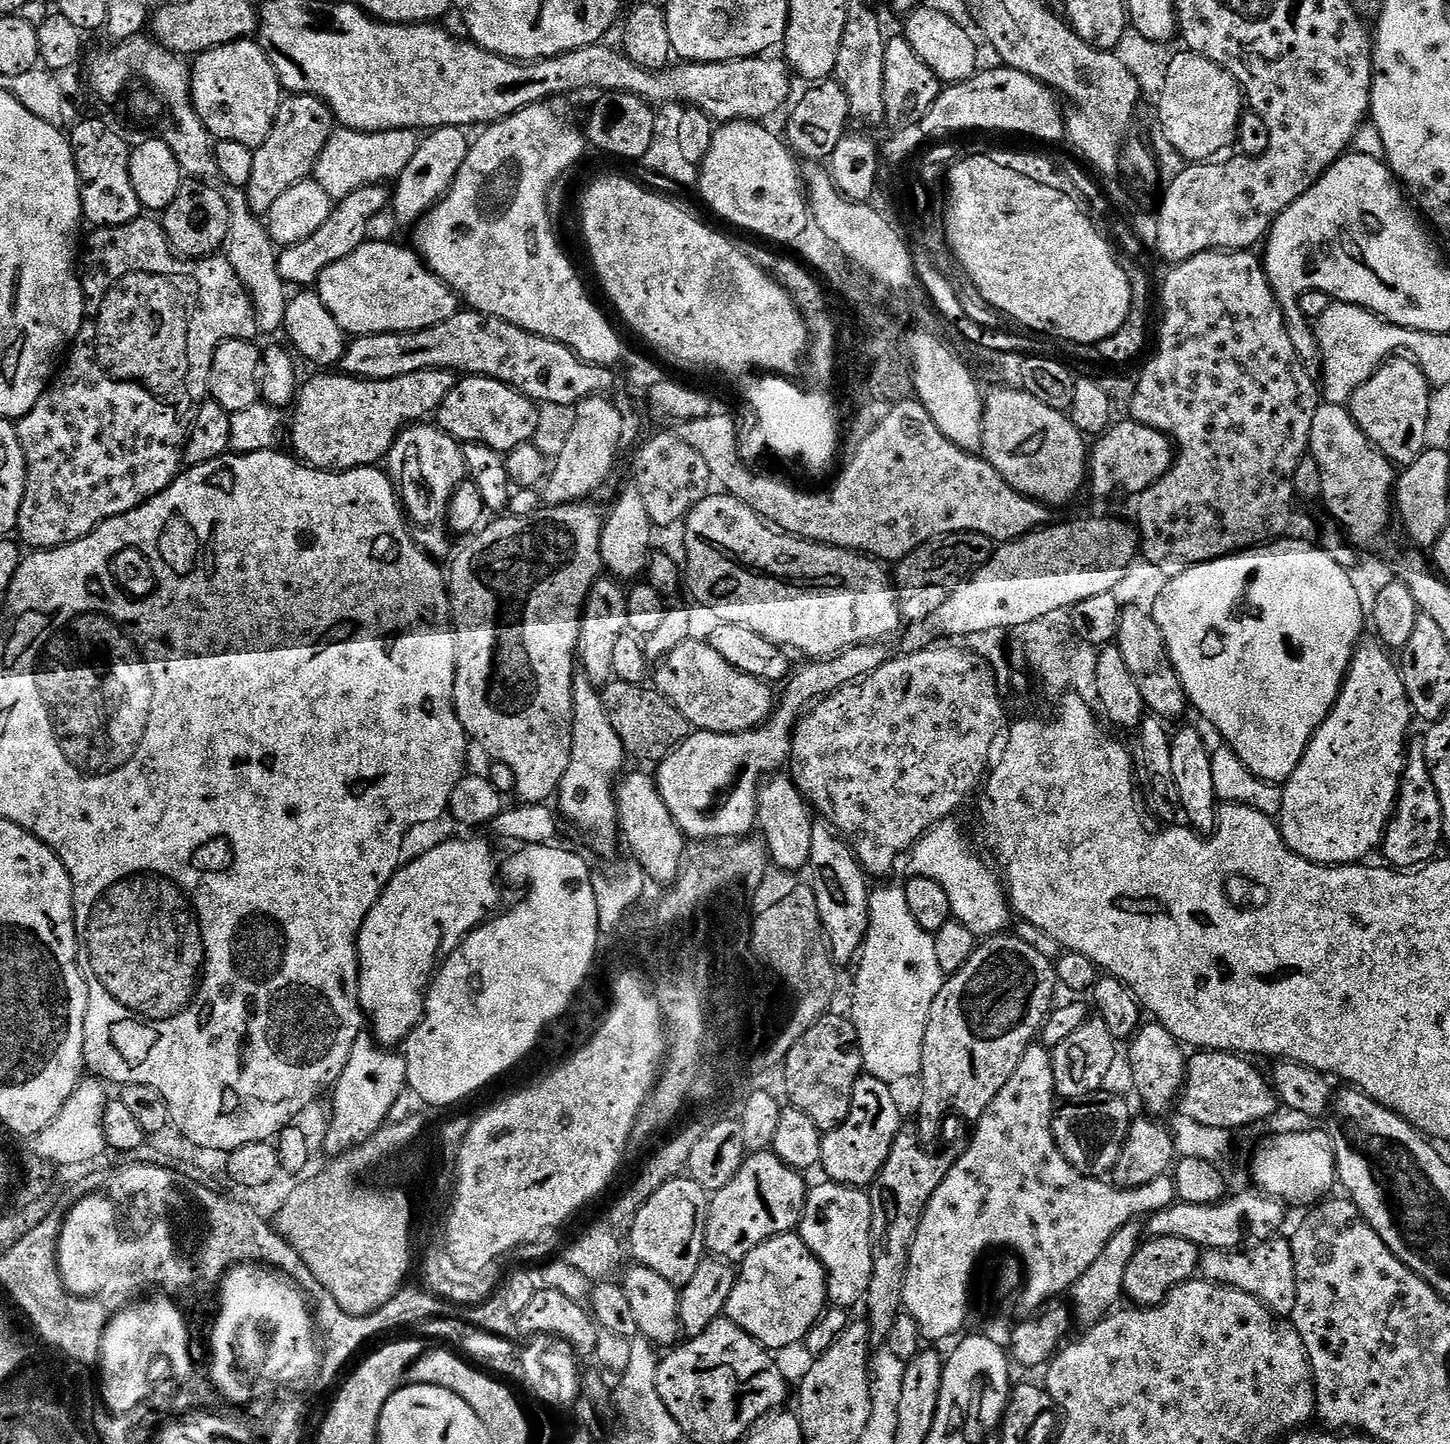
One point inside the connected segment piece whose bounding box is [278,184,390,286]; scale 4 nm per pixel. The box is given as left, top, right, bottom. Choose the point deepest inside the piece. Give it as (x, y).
(347, 228)

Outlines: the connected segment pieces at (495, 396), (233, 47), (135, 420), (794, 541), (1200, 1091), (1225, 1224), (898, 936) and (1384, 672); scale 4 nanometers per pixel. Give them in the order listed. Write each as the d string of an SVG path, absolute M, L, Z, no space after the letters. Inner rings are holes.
M465 375L456 388L450 390L446 402L440 407L438 424L461 445L481 444L495 452L507 454L537 439L539 410L537 401L514 390L509 384L485 376Z
M255 39L235 40L232 44L223 44L211 48L209 52L201 52L195 57L191 69L192 101L198 110L198 118L202 118L206 130L210 130L213 138L217 141L242 142L253 150L266 142L276 124L276 115L282 101L282 85L280 75L274 70L270 58Z
M141 218L139 220L135 220L134 222L130 222L129 224L123 224L122 226L114 226L113 228L96 228L95 231L93 231L93 236L88 240L88 253L86 253L85 256L83 253L82 256L82 283L84 286L84 298L86 301L84 306L84 324L80 327L80 333L76 335L74 343L71 345L70 355L67 357L67 360L69 359L68 369L66 369L64 373L61 371L59 375L57 375L55 379L49 383L48 387L45 388L43 394L40 396L40 401L38 401L38 403L36 403L35 406L33 406L32 409L28 411L26 416L19 417L18 423L16 424L16 433L18 434L20 445L24 451L24 457L28 463L28 485L24 491L24 501L20 507L20 517L18 518L16 527L18 529L18 536L21 536L21 538L29 544L29 549L43 550L45 548L61 548L67 544L78 542L82 538L86 538L88 535L90 535L90 533L94 531L95 528L102 522L106 522L110 518L121 516L130 510L134 510L137 508L137 506L139 506L139 504L145 504L150 498L154 498L157 496L157 494L159 494L159 492L166 490L169 486L171 486L174 481L176 481L176 477L179 476L182 471L184 449L185 445L188 443L188 437L192 431L192 425L196 423L196 411L201 407L201 405L205 403L201 396L194 396L194 394L190 392L190 382L188 382L188 379L184 376L186 371L184 344L223 344L226 340L255 341L257 339L256 336L258 336L258 325L256 323L256 308L252 304L252 295L248 293L246 286L241 282L238 274L234 270L232 263L230 263L229 260L220 254L213 254L203 258L181 258L174 251L172 243L169 242L168 234L164 231L163 223L161 223L161 221L156 218L148 219L152 220ZM160 398L164 398L164 402L166 402L166 404L160 404L160 402L158 402Z
M709 494L705 500L698 502L694 506L692 513L688 515L684 528L684 552L688 555L686 560L686 584L692 587L692 592L696 595L696 600L700 604L705 604L710 611L717 617L715 618L722 624L733 624L734 626L746 626L746 630L754 630L754 634L762 634L776 647L791 650L793 653L801 652L804 658L831 658L848 652L859 644L875 644L887 641L887 636L892 636L900 628L900 600L896 597L897 589L894 587L893 577L890 575L881 561L865 556L859 552L847 552L845 548L831 548L829 544L816 544L813 540L800 540L797 536L786 536L783 532L775 529L770 524L750 510L738 498L727 494Z
M1203 1050L1193 1056L1196 1057L1188 1060L1186 1087L1182 1093L1183 1119L1231 1133L1234 1128L1260 1124L1275 1114L1278 1109L1276 1089L1272 1087L1271 1079L1252 1065L1255 1063L1251 1059L1235 1052Z
M1259 1191L1229 1195L1217 1204L1194 1205L1177 1202L1160 1212L1152 1213L1153 1237L1185 1239L1201 1250L1240 1250L1245 1246L1263 1244L1281 1235L1285 1205Z
M903 887L880 888L868 898L868 935L858 956L860 969L856 972L856 1001L850 1019L860 1039L867 1075L896 1086L899 1080L919 1077L924 1066L924 1039L932 1017L932 1007L944 989L946 973L940 968L936 937L918 926L918 918L910 912Z
M1379 642L1367 644L1357 649L1340 697L1321 722L1320 730L1312 735L1304 751L1304 762L1297 766L1282 788L1284 801L1278 827L1286 834L1290 850L1315 864L1339 866L1367 861L1367 856L1381 847L1400 799L1406 749L1410 743L1408 727L1414 721L1412 703L1406 694L1403 671L1397 661L1395 664L1388 657L1389 649Z

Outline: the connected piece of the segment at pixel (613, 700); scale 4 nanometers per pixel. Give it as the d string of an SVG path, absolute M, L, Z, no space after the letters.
M613 679L603 693L604 709L614 726L614 734L622 738L622 746L629 757L659 762L680 747L690 735L688 719L655 687L627 684Z

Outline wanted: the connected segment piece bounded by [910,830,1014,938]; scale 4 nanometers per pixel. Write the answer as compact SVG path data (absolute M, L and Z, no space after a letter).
M933 830L916 845L911 853L912 872L925 876L946 890L950 898L955 923L966 926L978 938L995 938L1009 931L1008 923L1014 920L1014 909L1009 901L1001 877L988 869L984 860L972 853L972 844L960 832Z

